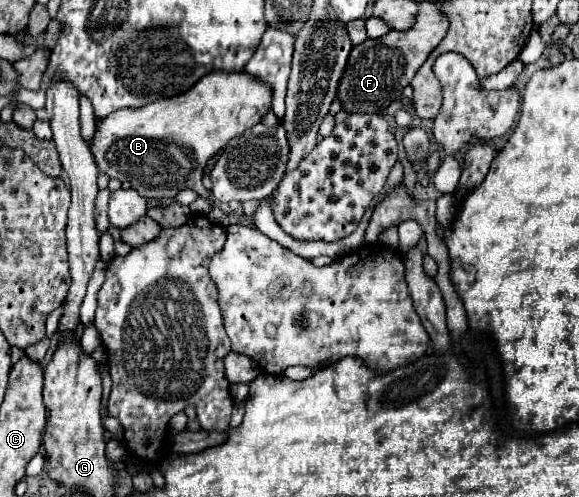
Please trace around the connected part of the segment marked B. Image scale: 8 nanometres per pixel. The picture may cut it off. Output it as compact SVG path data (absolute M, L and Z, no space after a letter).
M211 71L181 95L163 101L153 101L133 111L121 109L105 117L97 125L91 151L101 171L105 171L111 179L129 181L131 187L139 191L145 199L173 199L183 189L193 189L201 197L209 199L209 191L201 183L207 161L215 153L219 153L233 137L261 123L261 119L271 111L271 99L273 87L267 81L255 79L245 71Z

